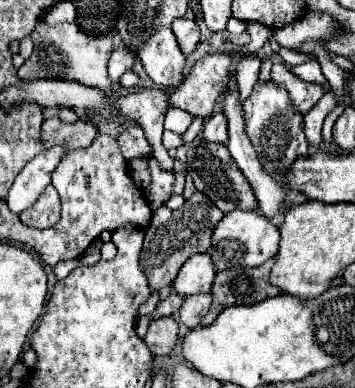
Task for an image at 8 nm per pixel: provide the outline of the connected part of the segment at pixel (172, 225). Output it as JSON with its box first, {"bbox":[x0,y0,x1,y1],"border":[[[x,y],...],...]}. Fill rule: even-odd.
{"bbox":[142,192,224,292],"border":[[[194,192],[190,200],[184,202],[180,210],[156,210],[150,222],[150,228],[146,230],[144,246],[142,246],[142,272],[148,278],[150,292],[158,292],[164,286],[170,286],[182,268],[182,264],[194,256],[208,252],[210,248],[210,236],[216,228],[216,224],[222,220],[224,212],[218,210],[202,192]]]}

